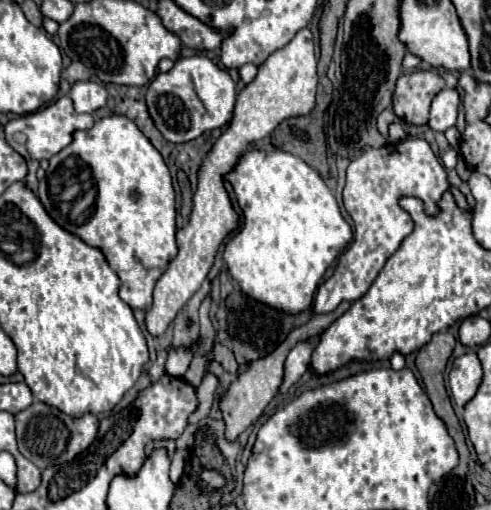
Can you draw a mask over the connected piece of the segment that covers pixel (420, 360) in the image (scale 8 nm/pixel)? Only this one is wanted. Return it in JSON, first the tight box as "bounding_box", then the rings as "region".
{"bounding_box":[416,331,470,477],"region":[[[448,331],[436,333],[436,335],[418,351],[416,367],[418,367],[420,375],[422,375],[426,393],[428,393],[428,397],[430,397],[432,405],[434,405],[436,415],[438,415],[440,419],[444,419],[448,433],[450,433],[452,439],[456,441],[456,449],[458,449],[458,453],[460,453],[460,463],[458,463],[458,467],[454,469],[454,473],[460,475],[460,477],[464,477],[464,475],[468,473],[470,453],[468,453],[468,447],[466,447],[466,439],[464,439],[464,433],[462,433],[462,425],[460,425],[460,421],[458,421],[458,417],[456,417],[456,413],[454,413],[454,409],[452,409],[452,403],[450,403],[450,399],[448,399],[448,395],[446,395],[446,389],[444,389],[444,369],[446,369],[446,363],[448,363],[448,359],[450,359],[452,351],[454,351],[454,343],[456,343],[456,341],[454,341],[454,337],[452,337]]]}

